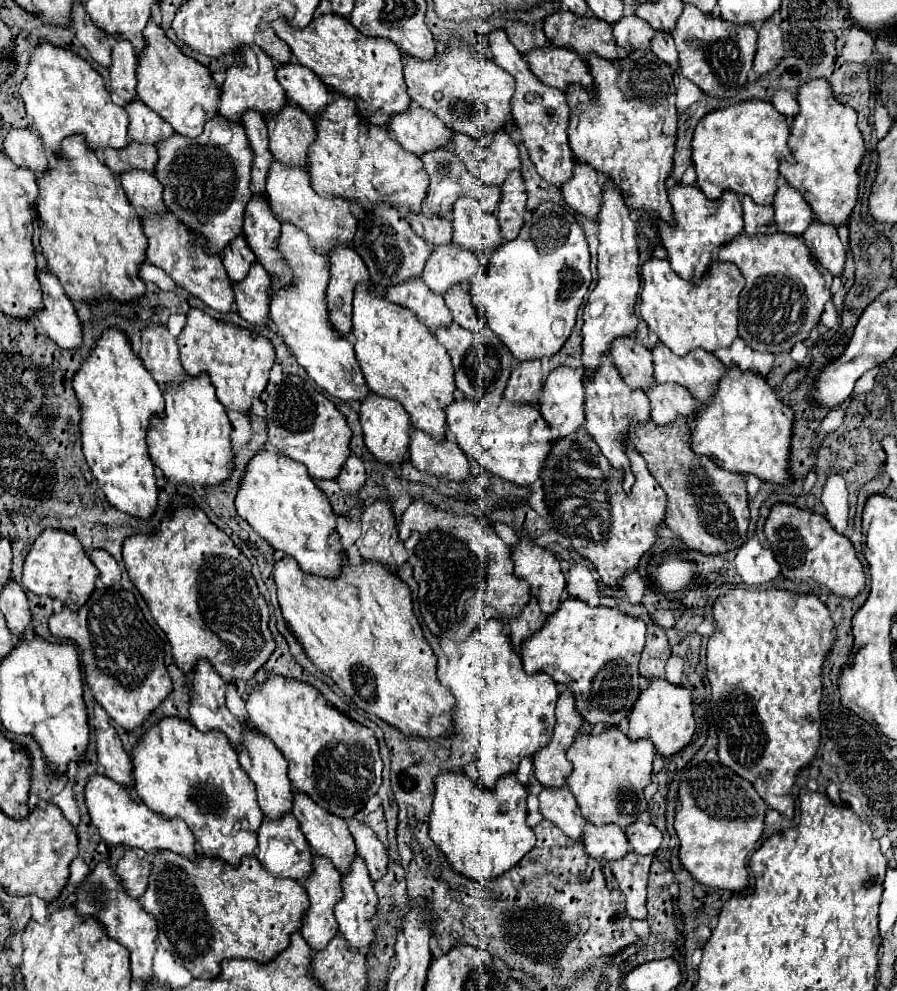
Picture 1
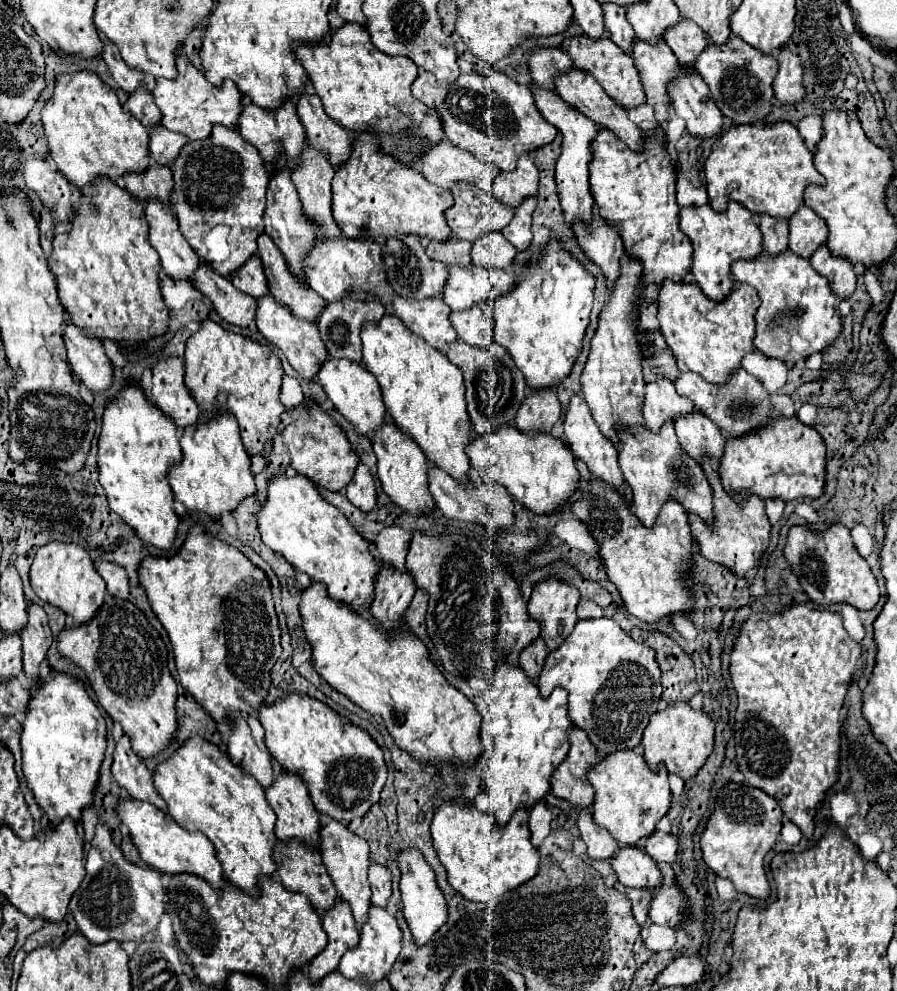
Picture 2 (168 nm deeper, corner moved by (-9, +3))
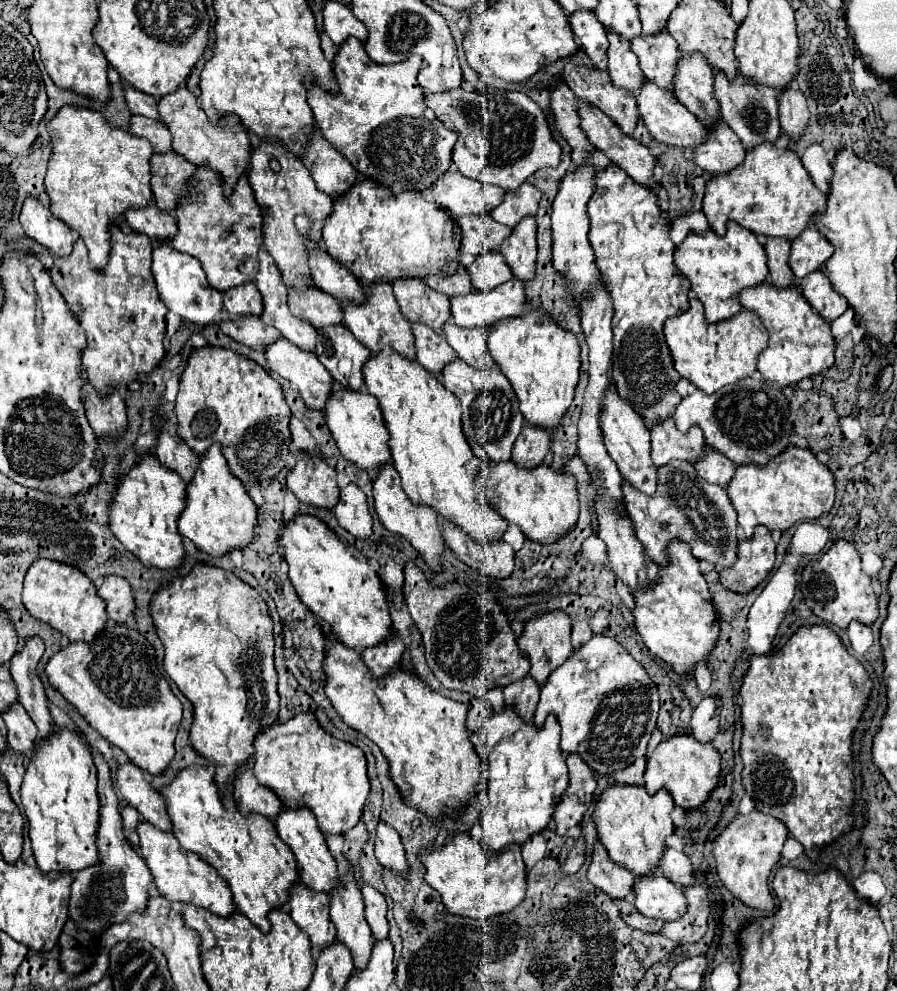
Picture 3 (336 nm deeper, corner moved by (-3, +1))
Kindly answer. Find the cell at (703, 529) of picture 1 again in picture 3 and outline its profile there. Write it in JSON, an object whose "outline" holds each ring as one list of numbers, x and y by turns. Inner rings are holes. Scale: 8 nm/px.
{"outline":[[756,528,754,538,740,542,738,560,734,568,720,572,724,588,746,594,754,590,774,568,776,544,766,528]]}

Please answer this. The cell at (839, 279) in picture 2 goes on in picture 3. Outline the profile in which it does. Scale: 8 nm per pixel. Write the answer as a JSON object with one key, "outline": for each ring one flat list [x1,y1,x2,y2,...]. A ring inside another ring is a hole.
{"outline":[[812,272,806,276,806,280,800,280,800,292,826,322,836,320,848,308,846,300,842,300,842,296,830,288,830,280,826,280,824,272]]}

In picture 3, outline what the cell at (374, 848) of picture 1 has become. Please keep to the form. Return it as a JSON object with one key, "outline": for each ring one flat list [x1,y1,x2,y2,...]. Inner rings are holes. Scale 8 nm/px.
{"outline":[[362,886,362,896,364,896,364,916,372,928,372,938,386,940,388,938,388,920,386,920,384,896,378,890,374,890,372,886]]}

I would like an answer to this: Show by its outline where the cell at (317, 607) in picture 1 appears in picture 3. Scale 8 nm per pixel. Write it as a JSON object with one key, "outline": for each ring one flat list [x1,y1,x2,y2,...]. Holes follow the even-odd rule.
{"outline":[[326,634,326,696,346,726,358,730,382,750,390,764,394,786,402,794,402,800,412,808,434,820,442,820,446,816,456,818,462,812,462,806,478,794,480,760,466,732,468,708,464,704,430,690,418,676,404,668,396,668,386,676,386,680,370,680,370,676,366,676,366,668,362,668,360,654,344,648,330,634]]}

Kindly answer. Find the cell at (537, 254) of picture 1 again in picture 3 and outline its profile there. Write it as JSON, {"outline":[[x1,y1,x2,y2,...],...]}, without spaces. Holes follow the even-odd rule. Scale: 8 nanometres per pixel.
{"outline":[[532,310,488,330,490,352,502,374,516,392,520,412,530,426,556,432,574,400,580,376,580,346,572,332,558,328,548,316]]}

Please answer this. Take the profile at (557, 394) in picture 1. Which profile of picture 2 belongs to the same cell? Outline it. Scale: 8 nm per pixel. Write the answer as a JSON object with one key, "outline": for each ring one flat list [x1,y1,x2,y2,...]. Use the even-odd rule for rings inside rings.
{"outline":[[572,394,570,404,568,404,568,408,566,408,566,414,564,414,562,430,564,430,564,438,566,438,566,440,570,442,570,446,572,446,574,456,580,458,580,460,584,460,586,466,588,466,588,470,590,470,592,474,598,474,598,478,604,478,610,486,614,486,616,490,620,490,620,494,624,494,624,498,630,502,630,500,632,500,632,492,630,492,628,484,624,482,622,472,620,472,620,468,618,468,618,462,616,462,616,456,618,456,616,446,614,446,614,442,612,442,610,438,606,438,606,436,600,432,600,428,596,426,596,422,594,422,594,418,592,418,592,414,590,414,590,410,588,410,588,404,586,404,586,400,582,398,582,394]]}

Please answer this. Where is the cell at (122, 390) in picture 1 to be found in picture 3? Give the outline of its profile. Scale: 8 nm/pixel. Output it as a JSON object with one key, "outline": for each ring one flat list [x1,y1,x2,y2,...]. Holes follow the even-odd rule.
{"outline":[[142,456,142,464,136,464,130,468,128,476,118,482,114,490,114,500,110,502,110,530,112,534,124,544,124,548,134,554,144,566,158,568,158,570,176,570,184,564,184,546,182,536,178,534,178,518,184,510,186,502,186,484,178,480,178,474,166,472,162,464,158,464,156,456]]}

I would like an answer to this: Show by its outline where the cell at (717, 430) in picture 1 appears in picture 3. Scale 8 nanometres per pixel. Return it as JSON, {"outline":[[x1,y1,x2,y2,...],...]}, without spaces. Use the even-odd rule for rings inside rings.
{"outline":[[790,446,778,460,772,460,768,468,754,468,754,464,736,468,734,480,728,484,728,496,738,512,742,538,752,538,756,526,786,532,802,520,816,520,822,514,828,514,834,506,836,490,828,466,820,464,810,450]]}

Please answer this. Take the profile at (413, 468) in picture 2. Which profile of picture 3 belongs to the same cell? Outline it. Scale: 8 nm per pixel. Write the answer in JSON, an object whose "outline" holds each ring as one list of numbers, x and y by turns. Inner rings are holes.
{"outline":[[386,464,382,470,378,470,378,476,374,480,374,500,376,500,374,502,376,514,380,516,380,522,384,524,384,528,404,536,412,544,412,548,416,548,418,554,424,558,424,562,428,564,432,574,440,572,442,554,444,554,446,546,444,546,442,532,438,528,438,518,434,516,434,512,430,512,430,508,418,508,416,504,410,504,410,498,406,498,406,494,402,492,400,476,392,464]]}

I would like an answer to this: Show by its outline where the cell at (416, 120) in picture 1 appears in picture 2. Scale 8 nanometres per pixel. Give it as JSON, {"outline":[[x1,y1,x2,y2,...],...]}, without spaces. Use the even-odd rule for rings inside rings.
{"outline":[[448,138,432,144,430,150,420,156,418,166,424,178,428,178,428,182,444,186,446,190,460,180,476,182,490,174,492,178,496,176,494,166,480,162,474,154,454,146]]}

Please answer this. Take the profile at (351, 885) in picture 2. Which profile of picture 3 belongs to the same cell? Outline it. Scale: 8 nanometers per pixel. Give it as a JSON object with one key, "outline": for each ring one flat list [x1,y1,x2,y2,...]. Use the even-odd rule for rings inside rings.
{"outline":[[350,868,340,878,340,882,342,888,332,892,330,896,330,920,338,930,336,938,342,940,342,944,346,944,346,948,352,952,354,972,360,972,370,960,370,950,374,942,370,936,370,926,362,916,364,900,358,884,352,878]]}

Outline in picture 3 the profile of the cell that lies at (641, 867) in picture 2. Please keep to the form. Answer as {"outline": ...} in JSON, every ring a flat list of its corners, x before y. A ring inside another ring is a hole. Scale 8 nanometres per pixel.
{"outline":[[646,876,646,880,638,880,634,904,640,914,664,922,678,920,688,910,684,892,664,876]]}

